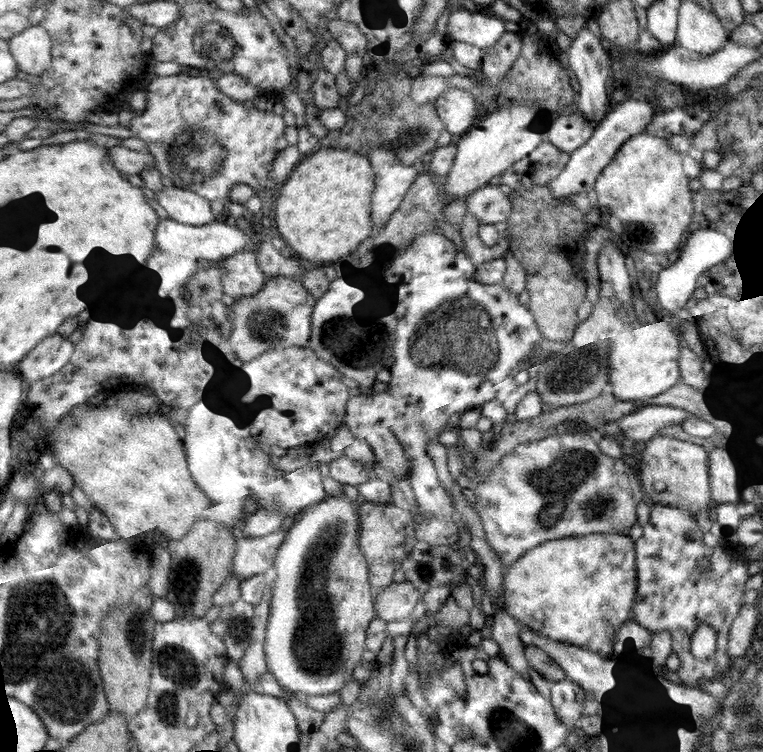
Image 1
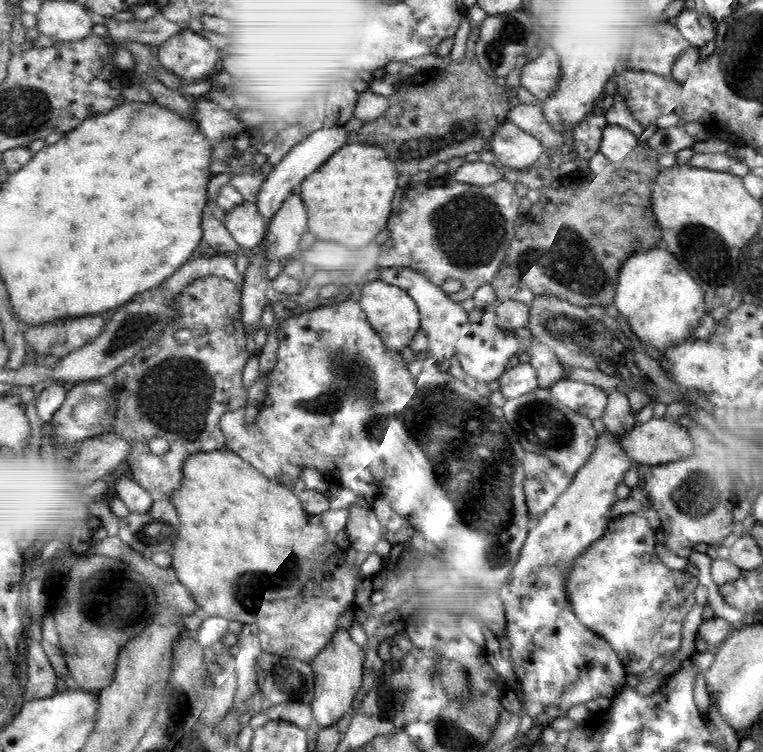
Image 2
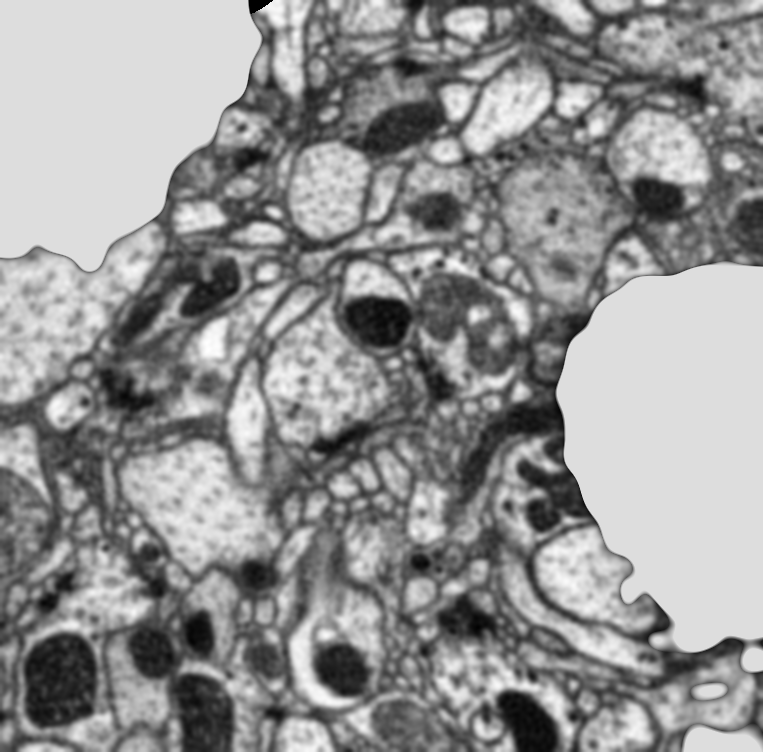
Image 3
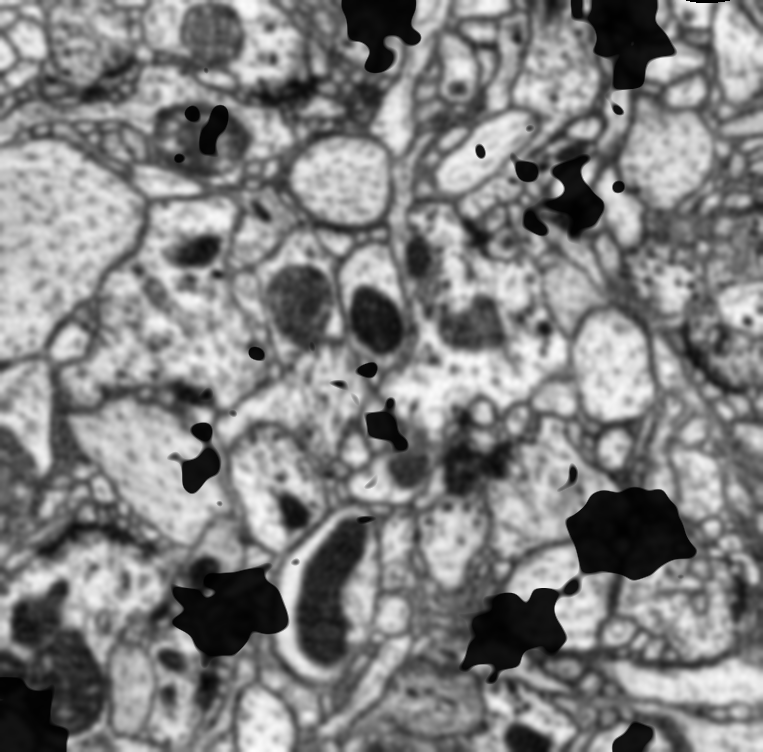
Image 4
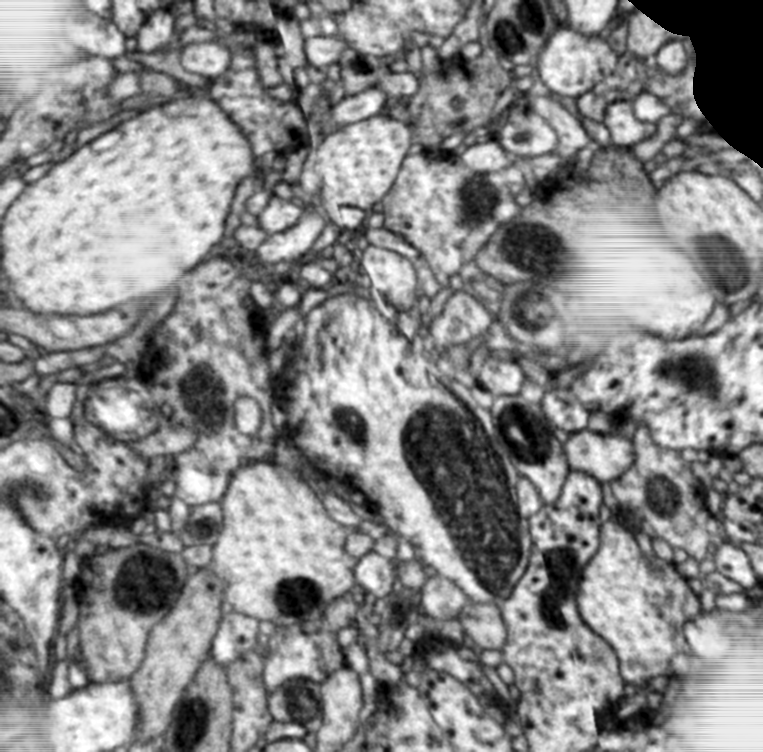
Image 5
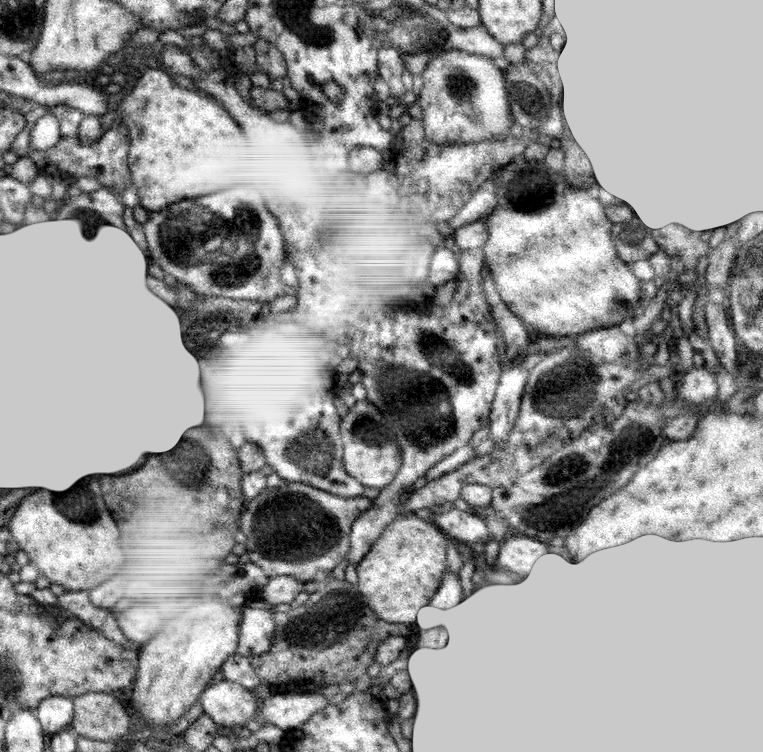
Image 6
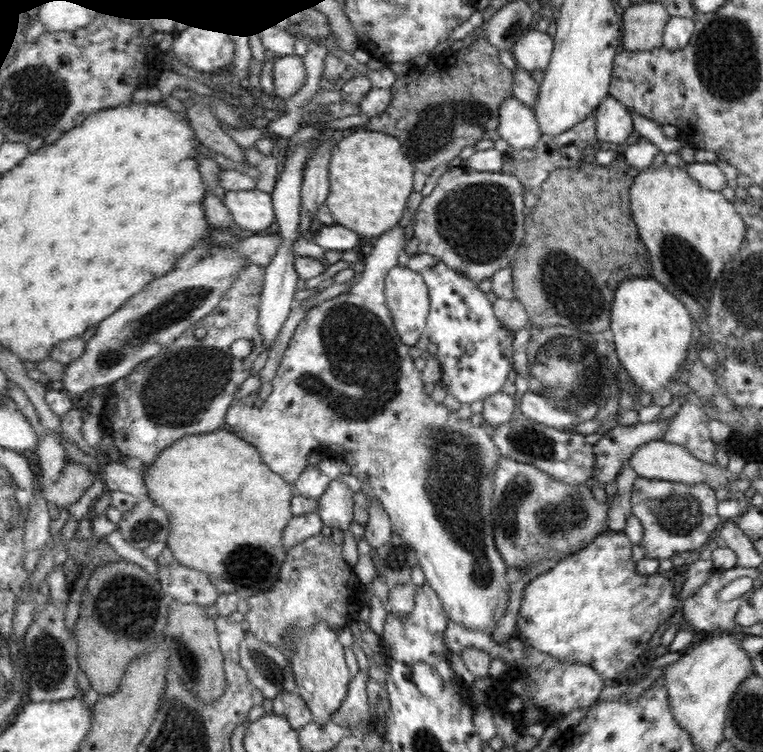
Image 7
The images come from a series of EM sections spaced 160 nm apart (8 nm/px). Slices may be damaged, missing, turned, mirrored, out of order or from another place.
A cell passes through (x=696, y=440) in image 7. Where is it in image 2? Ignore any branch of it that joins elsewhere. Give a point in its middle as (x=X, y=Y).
(x=694, y=501)

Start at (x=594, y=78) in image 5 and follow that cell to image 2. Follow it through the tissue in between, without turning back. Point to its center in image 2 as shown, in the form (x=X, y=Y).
(x=539, y=76)

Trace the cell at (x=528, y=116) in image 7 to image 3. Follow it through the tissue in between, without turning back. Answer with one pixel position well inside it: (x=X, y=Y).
(x=457, y=98)

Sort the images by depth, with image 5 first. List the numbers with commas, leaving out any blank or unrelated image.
5, 2, 7, 6, 3, 1, 4

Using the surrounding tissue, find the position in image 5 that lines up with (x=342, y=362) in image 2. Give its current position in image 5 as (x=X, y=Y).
(x=359, y=358)

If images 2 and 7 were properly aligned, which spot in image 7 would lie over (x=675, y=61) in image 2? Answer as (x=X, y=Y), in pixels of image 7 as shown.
(x=665, y=42)

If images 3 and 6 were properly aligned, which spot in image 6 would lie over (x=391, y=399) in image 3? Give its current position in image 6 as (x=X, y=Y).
(x=376, y=352)

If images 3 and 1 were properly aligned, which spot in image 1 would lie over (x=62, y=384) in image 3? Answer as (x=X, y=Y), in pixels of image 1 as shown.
(x=44, y=343)

